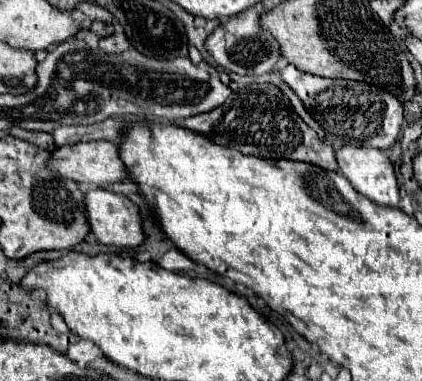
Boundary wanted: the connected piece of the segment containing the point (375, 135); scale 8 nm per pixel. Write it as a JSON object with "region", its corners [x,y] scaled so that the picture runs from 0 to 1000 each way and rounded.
{"region":[[[692,168],[673,173],[659,189],[668,210],[706,247],[739,310],[763,331],[763,341],[773,346],[773,367],[787,378],[791,394],[810,383],[882,383],[915,394],[943,367],[957,320],[957,289],[943,257],[934,257],[915,236],[867,215],[739,199]]]}

